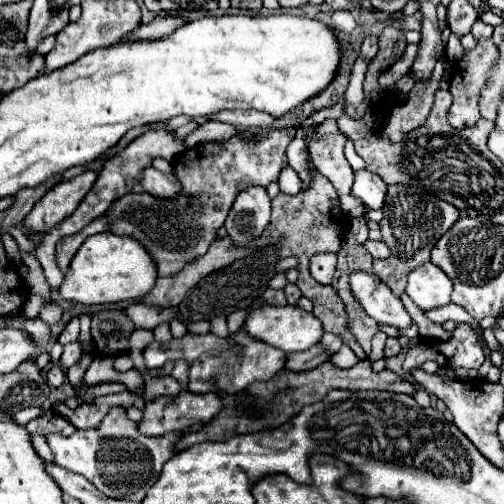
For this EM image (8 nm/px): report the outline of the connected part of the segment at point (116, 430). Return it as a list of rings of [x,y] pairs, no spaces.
[[[111,407],[105,419],[95,429],[85,429],[85,431],[81,429],[69,437],[63,437],[59,433],[45,435],[57,465],[65,467],[67,471],[83,475],[107,497],[137,501],[137,503],[141,503],[147,489],[155,483],[163,463],[173,457],[173,445],[177,443],[179,437],[181,433],[163,435],[163,437],[141,435],[137,431],[137,423],[127,419],[123,407]]]

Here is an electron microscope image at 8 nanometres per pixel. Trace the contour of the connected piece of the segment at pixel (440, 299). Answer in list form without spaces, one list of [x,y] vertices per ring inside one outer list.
[[[425,263],[417,267],[409,275],[409,283],[405,293],[413,299],[413,303],[421,311],[431,311],[435,307],[443,307],[451,301],[453,281],[433,263]]]

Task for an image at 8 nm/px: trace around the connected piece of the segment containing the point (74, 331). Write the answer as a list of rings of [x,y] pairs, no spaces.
[[[75,317],[75,319],[63,329],[63,333],[59,335],[59,343],[61,343],[61,345],[67,345],[67,343],[77,341],[77,337],[79,337],[79,319]]]

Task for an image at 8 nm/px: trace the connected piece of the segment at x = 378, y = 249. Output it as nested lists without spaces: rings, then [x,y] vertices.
[[[369,241],[367,243],[367,251],[375,257],[375,259],[387,259],[389,257],[389,247],[383,241]]]

